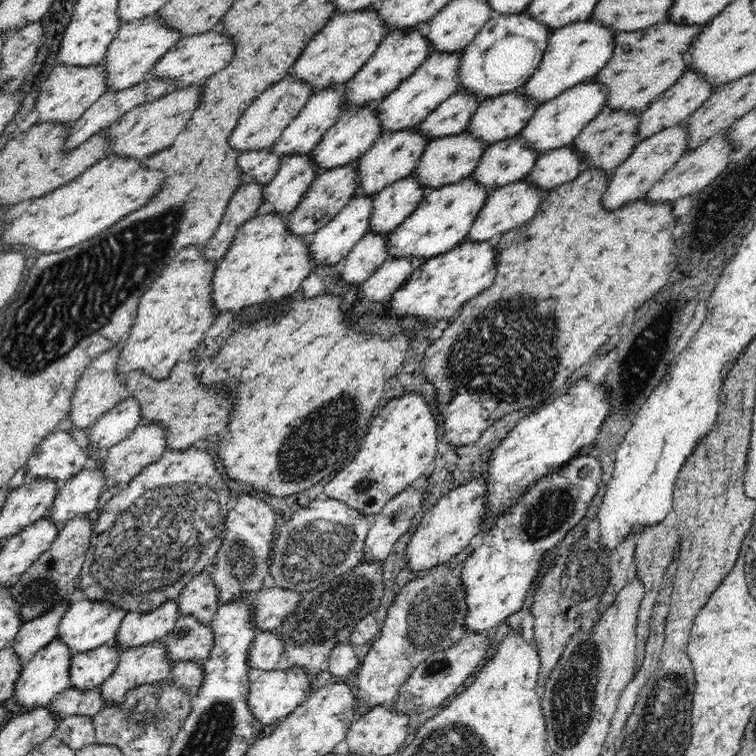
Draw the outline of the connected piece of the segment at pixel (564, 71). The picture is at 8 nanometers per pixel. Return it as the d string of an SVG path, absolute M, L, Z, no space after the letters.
M594 17L557 28L550 36L538 70L524 84L522 88L524 93L534 101L538 101L538 104L542 104L579 82L594 79L596 74L610 62L614 54L614 40L617 33L612 27Z

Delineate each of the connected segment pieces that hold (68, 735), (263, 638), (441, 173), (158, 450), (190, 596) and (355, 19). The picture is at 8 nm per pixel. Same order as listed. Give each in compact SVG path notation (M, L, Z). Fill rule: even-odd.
M86 715L64 716L60 719L54 735L76 751L95 743L94 725L91 717Z
M276 630L258 631L252 646L250 646L248 665L250 665L250 668L272 670L276 668L276 662L280 662L284 650L286 650L286 647L284 647L282 635Z
M468 129L461 133L432 139L422 153L421 160L418 162L414 173L420 177L420 181L424 183L424 188L429 190L458 182L460 179L473 174L476 166L479 166L486 148L486 143L480 142L480 139L469 134Z
M141 423L128 438L108 448L99 465L111 484L128 484L146 466L158 462L167 451L166 446L164 423Z
M208 568L192 577L178 598L180 614L194 614L202 623L210 622L220 605L220 589Z
M376 6L338 12L314 38L311 38L302 50L300 59L290 68L289 74L312 83L315 91L330 85L346 83L372 58L389 31Z

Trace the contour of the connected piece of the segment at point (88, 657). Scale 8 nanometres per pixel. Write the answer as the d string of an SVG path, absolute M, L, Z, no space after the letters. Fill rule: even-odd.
M116 640L92 650L74 652L70 662L71 686L91 689L101 685L116 670L121 652Z

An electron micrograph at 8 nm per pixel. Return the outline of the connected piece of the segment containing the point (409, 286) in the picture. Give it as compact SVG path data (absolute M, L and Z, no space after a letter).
M464 239L452 250L427 258L416 266L405 284L391 296L391 310L400 316L420 316L440 320L457 315L461 306L487 290L495 282L499 252L496 242Z

